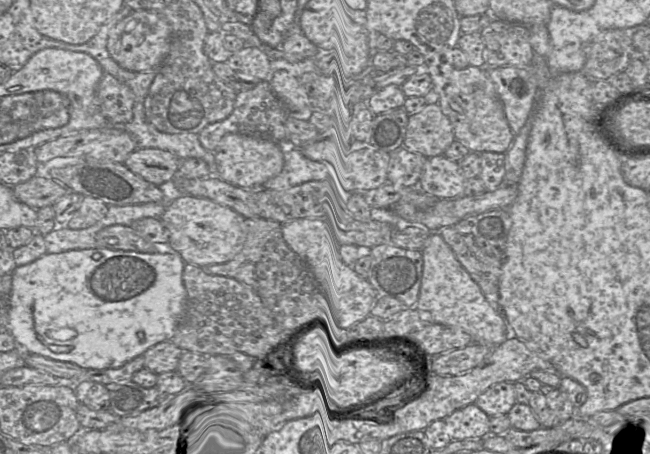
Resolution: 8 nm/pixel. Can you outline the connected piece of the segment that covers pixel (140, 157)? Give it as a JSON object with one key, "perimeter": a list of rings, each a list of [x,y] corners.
{"perimeter":[[[136,148],[122,164],[144,180],[163,185],[174,179],[182,161],[171,152],[158,148]]]}

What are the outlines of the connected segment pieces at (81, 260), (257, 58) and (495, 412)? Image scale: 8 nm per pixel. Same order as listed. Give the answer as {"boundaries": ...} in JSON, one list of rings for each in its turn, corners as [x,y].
{"boundaries":[[[[106,248],[75,249],[56,254],[44,254],[36,261],[16,267],[12,273],[12,290],[9,298],[9,327],[19,349],[43,357],[75,364],[85,369],[120,368],[134,358],[142,356],[148,349],[171,341],[186,304],[186,289],[182,274],[185,262],[176,252],[142,253],[135,251],[110,250]]],[[[245,47],[231,55],[226,64],[235,78],[255,83],[266,79],[271,58],[260,47]]],[[[501,382],[489,387],[474,404],[489,417],[495,417],[507,415],[515,403],[514,383]]]]}

